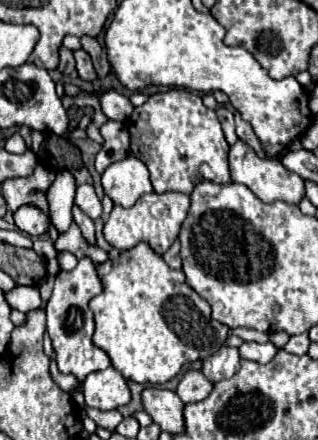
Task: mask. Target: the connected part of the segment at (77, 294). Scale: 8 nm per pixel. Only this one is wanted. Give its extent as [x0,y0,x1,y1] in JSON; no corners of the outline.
[45,256,111,382]

